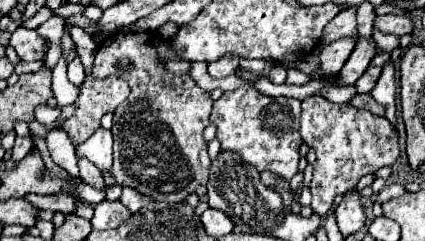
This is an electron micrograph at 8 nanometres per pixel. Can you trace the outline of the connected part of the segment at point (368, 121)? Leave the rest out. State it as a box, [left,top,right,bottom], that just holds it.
[300,95,400,217]

